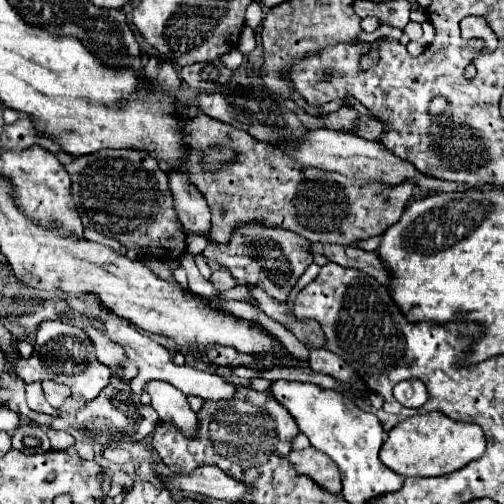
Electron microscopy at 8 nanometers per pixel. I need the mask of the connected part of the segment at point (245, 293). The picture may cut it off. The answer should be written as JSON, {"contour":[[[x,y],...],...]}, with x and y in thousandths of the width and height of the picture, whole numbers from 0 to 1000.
{"contour":[[[468,565],[444,581],[437,581],[440,597],[500,597],[500,573],[492,565]]]}

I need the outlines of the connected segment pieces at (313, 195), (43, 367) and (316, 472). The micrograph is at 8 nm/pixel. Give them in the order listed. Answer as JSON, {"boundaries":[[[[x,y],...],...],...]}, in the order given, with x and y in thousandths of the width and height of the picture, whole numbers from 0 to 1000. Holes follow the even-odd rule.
{"boundaries":[[[[405,224],[373,240],[373,284],[385,292],[377,319],[377,355],[405,383],[417,423],[417,478],[448,482],[460,450],[476,438],[524,438],[532,446],[556,446],[575,454],[619,482],[671,482],[694,486],[706,474],[730,474],[762,462],[782,446],[802,423],[817,379],[825,375],[821,359],[790,363],[786,371],[766,371],[754,359],[722,359],[710,351],[687,351],[675,343],[599,331],[579,323],[556,300],[532,292],[532,327],[528,327],[528,292],[520,280],[508,280],[492,260],[464,248],[421,236]],[[413,288],[456,292],[468,300],[468,312],[456,323],[444,323],[433,339],[409,339],[401,312]]],[[[87,637],[87,641],[79,641],[75,665],[71,665],[67,700],[63,700],[60,712],[44,712],[40,716],[36,748],[48,760],[67,760],[67,756],[83,760],[91,752],[123,760],[123,764],[139,768],[139,776],[143,776],[139,788],[147,796],[155,796],[155,800],[187,796],[190,784],[222,752],[218,732],[210,724],[202,724],[187,708],[187,685],[183,685],[179,669],[159,649],[147,649],[147,645],[135,645],[135,641],[119,641],[119,637]]],[[[623,887],[599,891],[599,895],[575,895],[571,903],[575,923],[583,927],[583,935],[611,942],[627,962],[635,962],[639,970],[647,970],[651,978],[675,978],[675,938],[667,935],[667,923],[659,919],[659,911],[651,911],[651,903],[627,895]]]]}

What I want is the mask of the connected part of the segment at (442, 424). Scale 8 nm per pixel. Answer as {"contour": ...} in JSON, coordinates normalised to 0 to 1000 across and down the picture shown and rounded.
{"contour":[[[873,815],[821,823],[782,843],[754,891],[754,911],[778,935],[802,946],[869,946],[925,927],[964,895],[964,867],[944,839],[905,835]]]}

